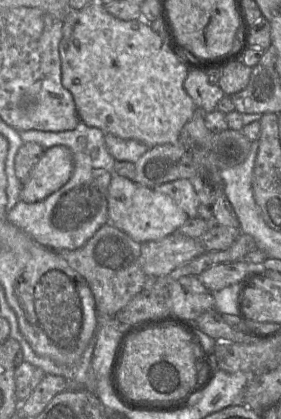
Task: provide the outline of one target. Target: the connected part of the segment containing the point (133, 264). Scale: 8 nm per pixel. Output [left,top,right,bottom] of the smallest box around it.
[58,223,148,316]

